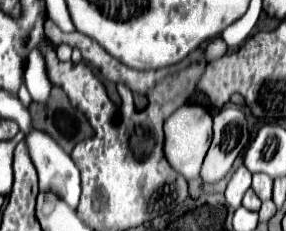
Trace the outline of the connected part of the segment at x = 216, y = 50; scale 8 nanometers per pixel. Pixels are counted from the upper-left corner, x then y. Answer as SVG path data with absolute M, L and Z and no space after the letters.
M220 37L214 39L214 41L210 41L208 47L206 47L206 59L208 59L208 61L214 61L214 59L222 57L224 53L226 53L226 43L224 43Z

